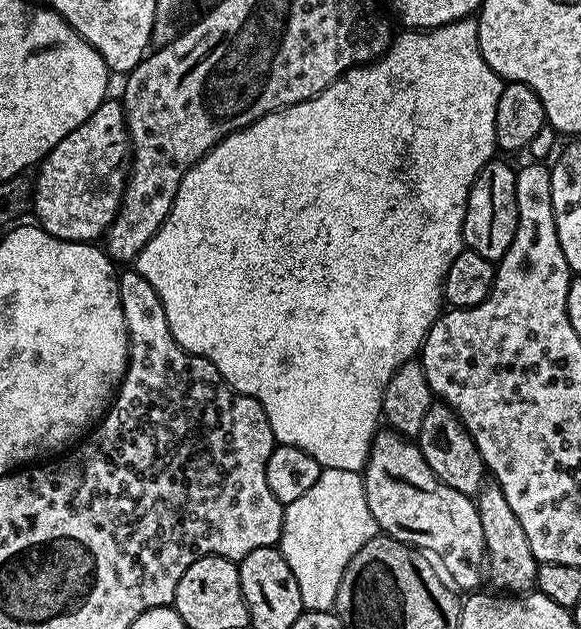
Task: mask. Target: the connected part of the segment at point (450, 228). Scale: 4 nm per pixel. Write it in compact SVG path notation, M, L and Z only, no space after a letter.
M477 18L403 32L403 35L393 36L390 46L378 59L349 67L345 75L332 81L332 85L316 97L268 113L250 127L241 127L239 131L225 135L196 166L188 169L180 181L168 217L152 241L140 249L136 260L136 270L152 289L156 289L164 305L164 317L168 317L168 329L172 329L174 340L186 351L212 361L227 385L238 394L260 401L275 444L299 447L323 468L315 485L303 497L283 508L278 546L296 577L302 605L307 611L328 611L337 604L344 569L352 557L379 534L380 528L368 507L359 472L366 466L370 445L380 427L384 389L388 381L392 381L392 373L421 352L430 326L443 310L442 286L446 274L452 269L452 261L456 261L464 249L462 230L472 181L476 181L476 173L480 173L482 166L496 155L496 101L500 101L504 80L480 53Z

